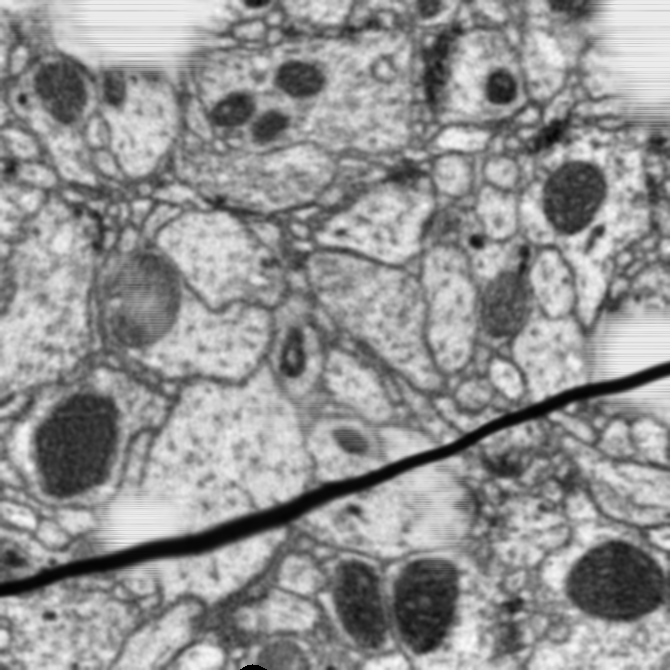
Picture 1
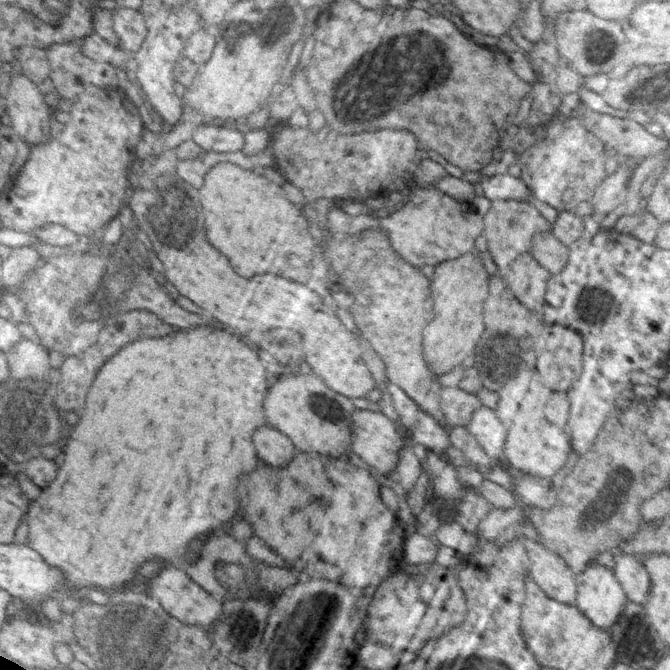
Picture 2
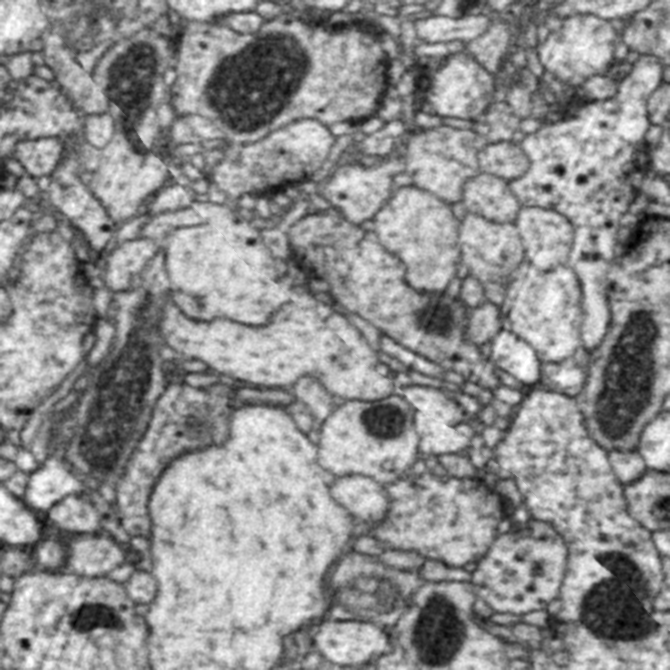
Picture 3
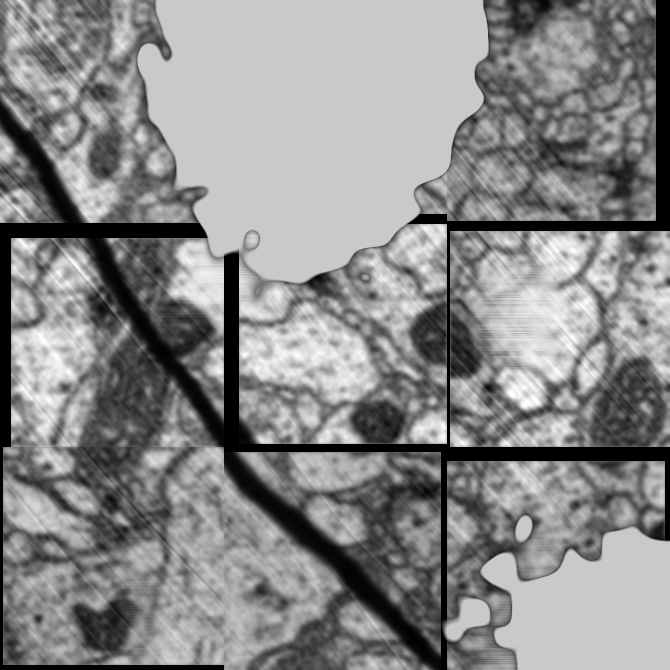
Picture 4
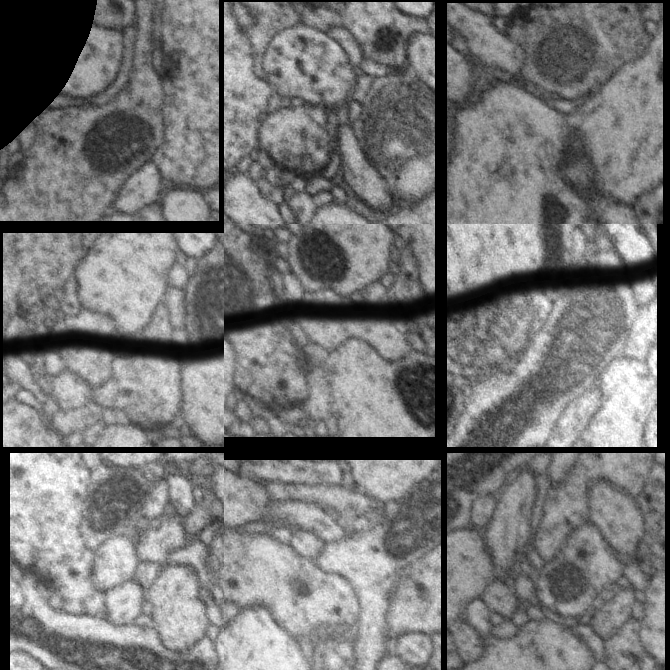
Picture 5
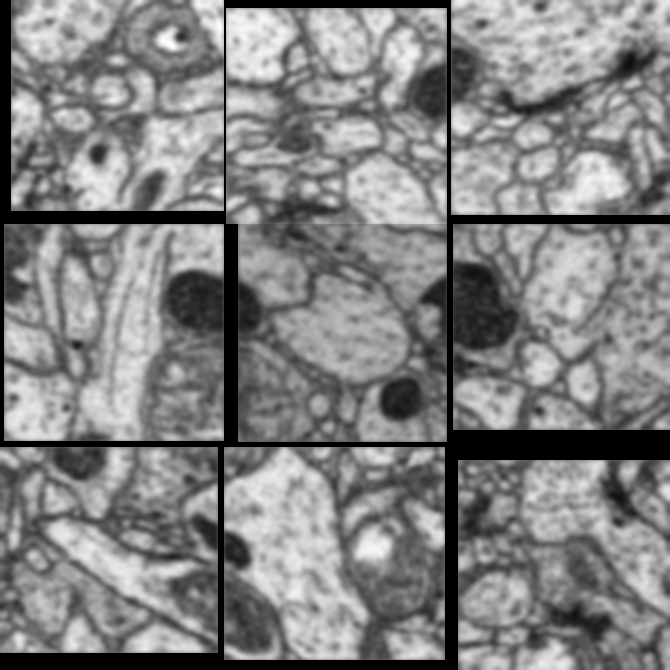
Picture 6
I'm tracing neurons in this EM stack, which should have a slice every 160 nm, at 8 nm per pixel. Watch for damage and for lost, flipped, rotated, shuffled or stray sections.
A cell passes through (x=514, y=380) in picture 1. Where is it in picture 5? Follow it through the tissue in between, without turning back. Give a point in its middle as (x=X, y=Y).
(x=187, y=214)

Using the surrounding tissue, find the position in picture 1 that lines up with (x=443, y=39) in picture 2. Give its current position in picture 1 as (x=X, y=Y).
(x=308, y=59)

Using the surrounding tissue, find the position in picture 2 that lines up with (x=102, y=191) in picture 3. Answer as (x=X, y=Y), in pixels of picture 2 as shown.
(x=182, y=98)

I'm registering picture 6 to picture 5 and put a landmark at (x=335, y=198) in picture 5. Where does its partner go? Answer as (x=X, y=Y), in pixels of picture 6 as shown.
(x=407, y=462)

